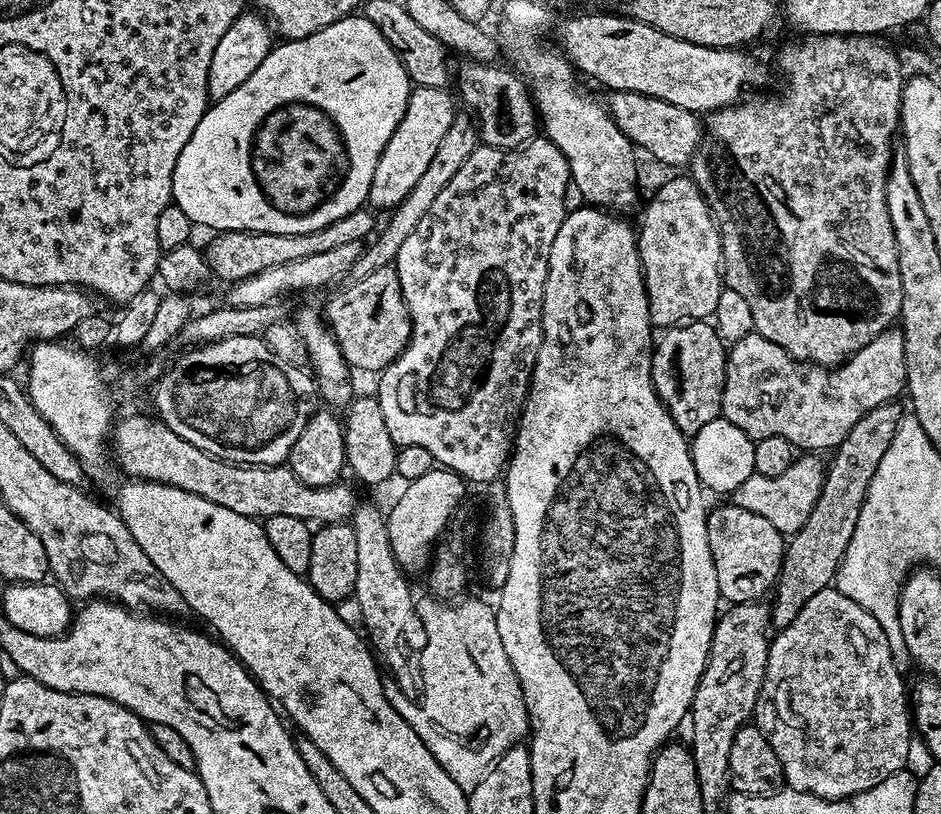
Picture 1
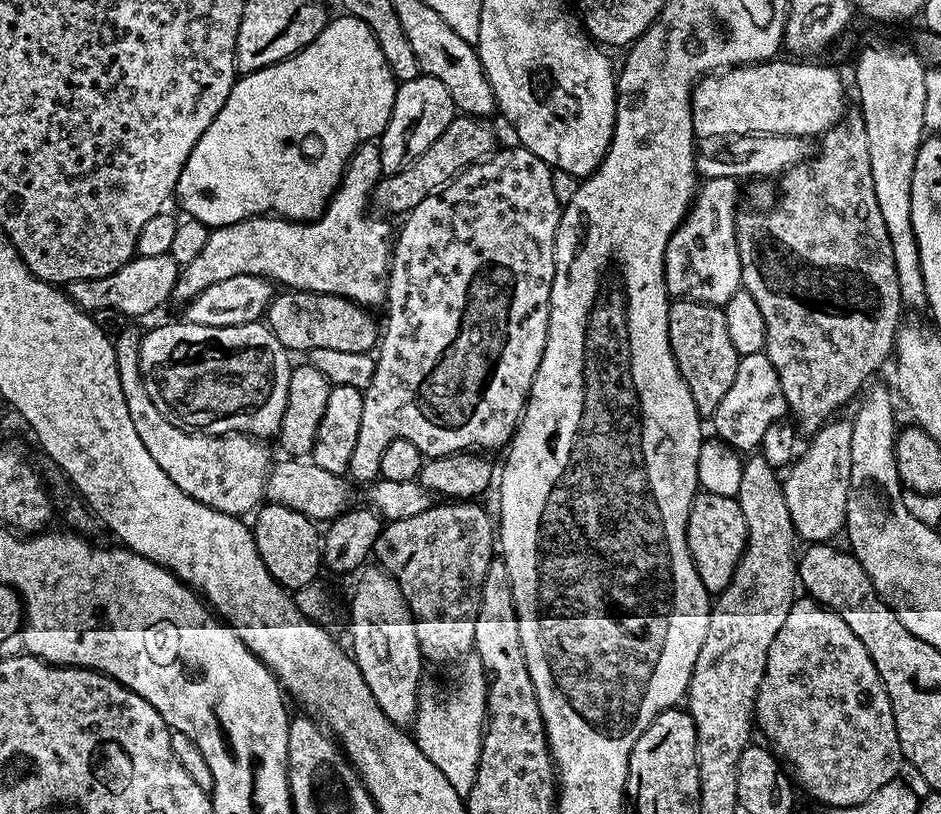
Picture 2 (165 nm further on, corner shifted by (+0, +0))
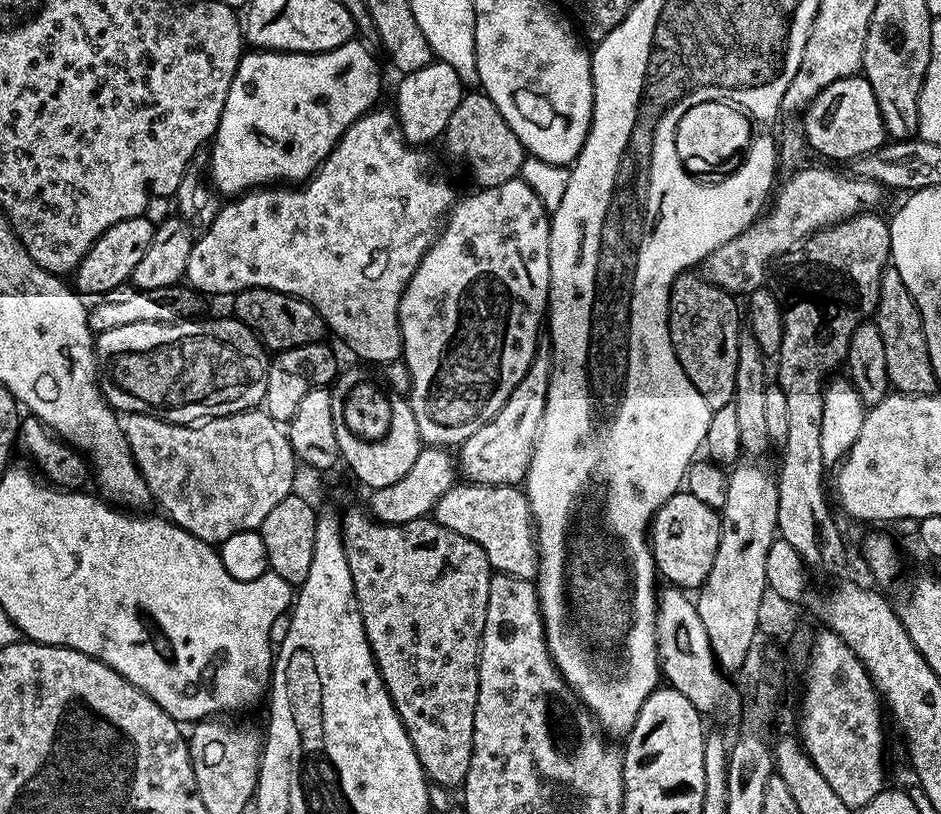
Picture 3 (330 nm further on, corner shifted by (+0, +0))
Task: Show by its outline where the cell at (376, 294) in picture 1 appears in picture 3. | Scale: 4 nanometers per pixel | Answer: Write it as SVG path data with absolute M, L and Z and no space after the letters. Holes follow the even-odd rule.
M248 288L245 292L235 293L235 319L241 320L246 327L252 329L260 337L260 343L273 353L285 352L303 344L315 344L326 332L324 320L316 313L313 304L301 300L299 296L291 296L269 288Z

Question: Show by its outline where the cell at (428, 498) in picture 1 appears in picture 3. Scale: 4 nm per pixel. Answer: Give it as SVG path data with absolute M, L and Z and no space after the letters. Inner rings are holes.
M544 346L537 347L526 374L522 374L522 382L514 386L502 410L498 410L498 414L494 414L494 418L486 422L482 430L474 430L474 434L459 445L458 472L465 481L473 484L523 485L530 458L534 454L534 442L542 422L542 410L546 406L546 390L550 386L551 373L551 351Z

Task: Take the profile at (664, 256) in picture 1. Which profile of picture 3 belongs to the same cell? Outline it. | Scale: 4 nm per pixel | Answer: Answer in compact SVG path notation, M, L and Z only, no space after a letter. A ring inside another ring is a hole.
M832 166L824 167L828 168L801 167L793 171L789 175L793 176L775 189L763 215L746 231L718 246L718 250L702 261L703 275L711 284L733 294L751 294L765 283L766 269L776 257L791 253L822 228L831 228L844 220L851 220L853 216L879 209L876 207L880 199L886 196L885 189L880 185L847 171L835 172Z

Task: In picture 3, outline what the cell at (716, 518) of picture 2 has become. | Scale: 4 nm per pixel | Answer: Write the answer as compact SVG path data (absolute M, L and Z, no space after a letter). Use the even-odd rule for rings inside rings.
M687 490L673 494L652 518L650 543L657 573L681 590L696 590L703 584L714 564L719 541L720 512Z

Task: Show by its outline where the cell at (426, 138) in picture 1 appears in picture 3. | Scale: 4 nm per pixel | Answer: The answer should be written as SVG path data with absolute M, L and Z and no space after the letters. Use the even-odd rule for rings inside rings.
M433 62L407 73L401 80L404 81L396 88L394 111L397 120L400 121L400 129L405 140L413 146L428 146L424 144L430 143L431 140L439 141L450 122L450 114L454 114L454 110L458 110L458 102L466 95L464 84L458 78L458 74L454 74L454 66Z

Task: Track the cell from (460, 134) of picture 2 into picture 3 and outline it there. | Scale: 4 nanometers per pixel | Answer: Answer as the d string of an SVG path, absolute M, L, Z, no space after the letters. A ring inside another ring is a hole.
M480 90L469 91L460 99L458 110L450 114L442 144L448 147L454 159L461 160L468 167L477 189L502 186L502 182L517 179L526 159L522 142L518 142L518 134L506 126L506 118L498 114L498 106L494 106L494 102Z

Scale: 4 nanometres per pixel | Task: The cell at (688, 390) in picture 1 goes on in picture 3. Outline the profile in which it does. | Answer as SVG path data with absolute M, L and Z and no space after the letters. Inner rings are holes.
M689 270L680 273L668 295L668 329L674 354L694 382L694 390L706 398L713 410L731 404L734 374L738 374L738 342L742 331L742 312L736 309L737 297L711 284L703 275Z

